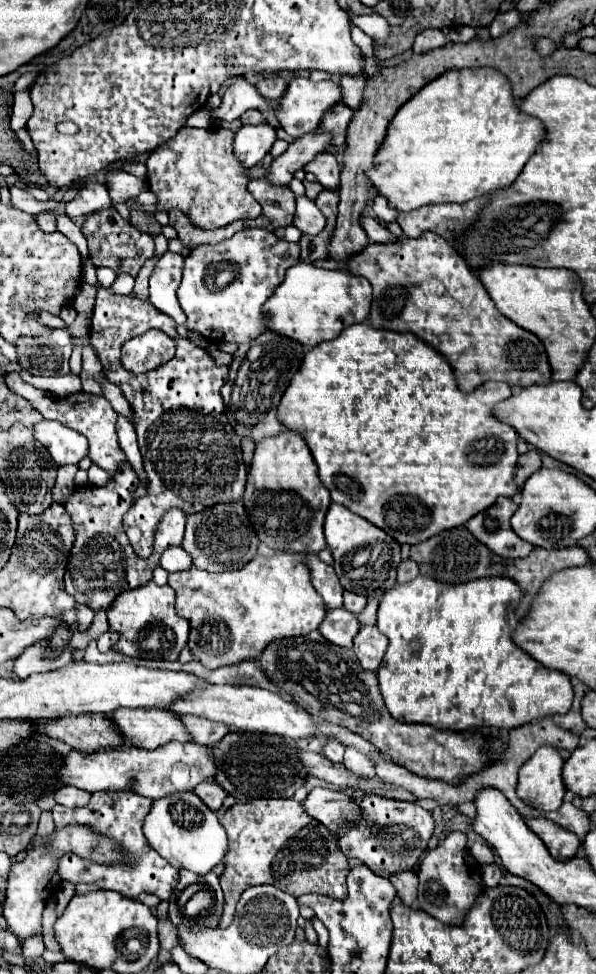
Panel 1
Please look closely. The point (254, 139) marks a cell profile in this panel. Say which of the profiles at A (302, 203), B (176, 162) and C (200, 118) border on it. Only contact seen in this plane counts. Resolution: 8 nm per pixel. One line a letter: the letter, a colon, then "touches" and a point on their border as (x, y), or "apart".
A: apart
B: touches (235, 156)
C: apart

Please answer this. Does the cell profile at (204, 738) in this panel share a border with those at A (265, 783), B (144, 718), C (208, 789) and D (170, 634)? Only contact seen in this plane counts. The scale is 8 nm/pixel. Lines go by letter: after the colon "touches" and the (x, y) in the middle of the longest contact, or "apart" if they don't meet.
A: touches (221, 739)
B: touches (186, 728)
C: apart
D: apart

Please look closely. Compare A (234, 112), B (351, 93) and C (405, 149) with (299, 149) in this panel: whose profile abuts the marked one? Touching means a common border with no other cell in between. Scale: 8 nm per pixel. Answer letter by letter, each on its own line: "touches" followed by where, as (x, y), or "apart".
A: apart
B: apart
C: apart

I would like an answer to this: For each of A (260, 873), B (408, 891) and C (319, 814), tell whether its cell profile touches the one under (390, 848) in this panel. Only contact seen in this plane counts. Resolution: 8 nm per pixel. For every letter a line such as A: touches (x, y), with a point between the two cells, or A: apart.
A: touches (339, 847)
B: touches (401, 871)
C: touches (355, 819)

